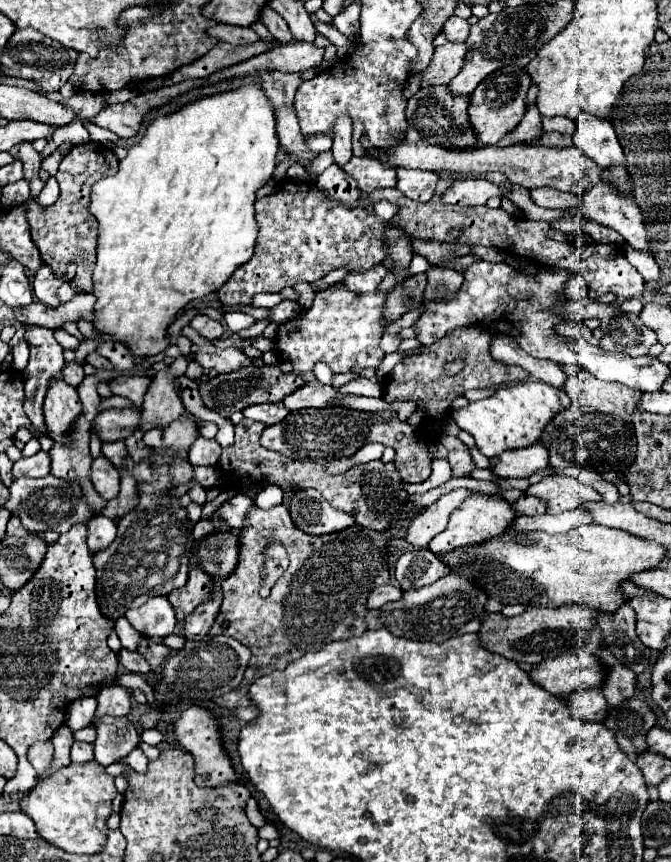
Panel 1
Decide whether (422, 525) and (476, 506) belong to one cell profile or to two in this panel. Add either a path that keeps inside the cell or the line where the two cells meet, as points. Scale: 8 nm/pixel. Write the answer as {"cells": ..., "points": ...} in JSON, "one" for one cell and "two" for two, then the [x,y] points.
{"cells":"two","points":[[428,546],[428,543],[447,527],[450,515],[474,493]]}

